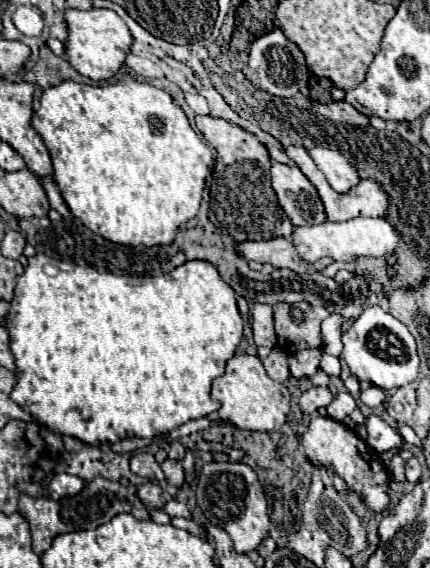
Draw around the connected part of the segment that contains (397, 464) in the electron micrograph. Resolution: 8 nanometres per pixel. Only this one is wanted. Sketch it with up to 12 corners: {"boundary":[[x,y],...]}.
{"boundary":[[392,456],[388,470],[392,480],[402,482],[404,460]]}

